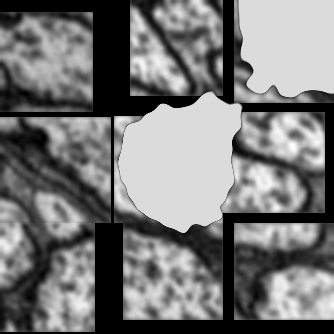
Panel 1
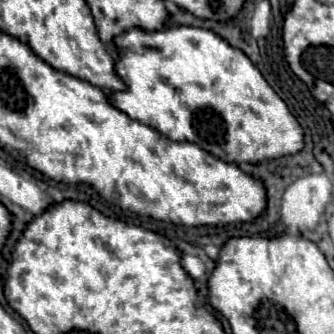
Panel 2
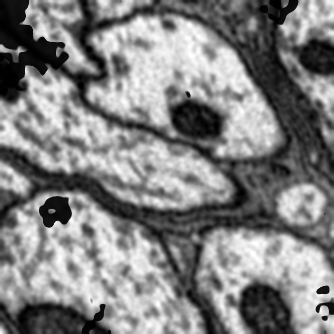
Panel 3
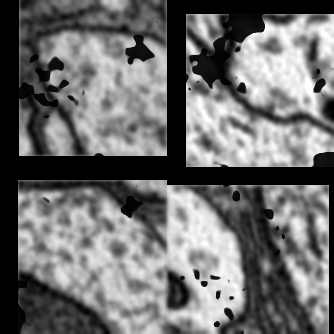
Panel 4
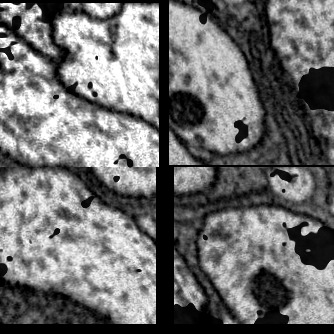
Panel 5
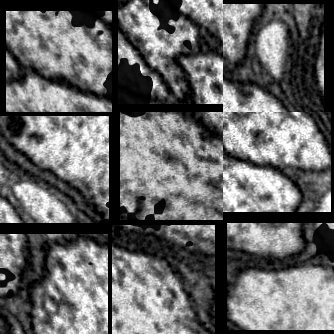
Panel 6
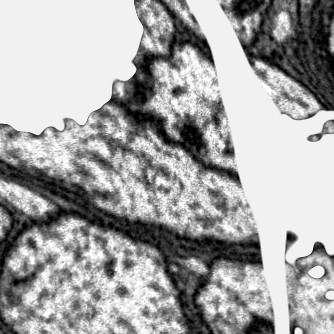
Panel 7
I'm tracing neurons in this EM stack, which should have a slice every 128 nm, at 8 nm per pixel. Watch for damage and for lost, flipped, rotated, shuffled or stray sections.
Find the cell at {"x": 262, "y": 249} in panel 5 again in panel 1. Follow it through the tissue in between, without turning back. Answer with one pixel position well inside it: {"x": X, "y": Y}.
{"x": 308, "y": 311}

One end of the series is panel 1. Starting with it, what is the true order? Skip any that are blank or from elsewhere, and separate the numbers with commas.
1, 6, 7, 2, 3, 5, 4

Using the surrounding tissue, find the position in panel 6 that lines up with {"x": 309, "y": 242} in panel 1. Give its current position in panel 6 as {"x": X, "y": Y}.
{"x": 305, "y": 255}

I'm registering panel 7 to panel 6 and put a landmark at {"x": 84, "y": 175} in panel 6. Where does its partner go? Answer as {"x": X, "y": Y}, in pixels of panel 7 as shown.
{"x": 79, "y": 174}

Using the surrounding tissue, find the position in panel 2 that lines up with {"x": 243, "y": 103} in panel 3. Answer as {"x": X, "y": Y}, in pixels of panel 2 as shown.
{"x": 247, "y": 100}

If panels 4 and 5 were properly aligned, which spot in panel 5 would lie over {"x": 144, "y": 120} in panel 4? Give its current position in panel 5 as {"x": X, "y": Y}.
{"x": 302, "y": 281}

